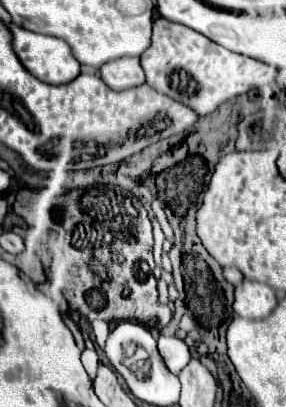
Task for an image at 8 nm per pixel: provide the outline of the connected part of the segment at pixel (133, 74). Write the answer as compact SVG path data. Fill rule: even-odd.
M129 56L105 62L101 66L101 78L113 90L127 90L145 82L139 58L129 58Z

